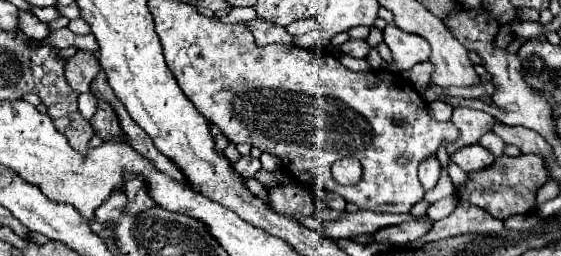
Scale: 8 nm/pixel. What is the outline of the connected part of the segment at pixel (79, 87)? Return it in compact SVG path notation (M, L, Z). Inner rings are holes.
M78 51L66 63L66 79L68 83L72 83L72 89L78 93L90 91L90 83L98 73L100 73L100 63L96 53L92 51Z

